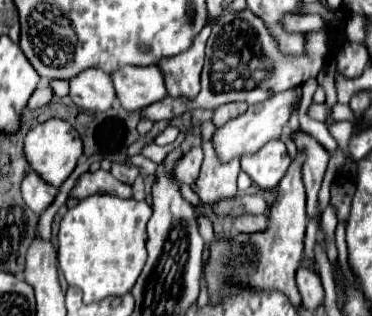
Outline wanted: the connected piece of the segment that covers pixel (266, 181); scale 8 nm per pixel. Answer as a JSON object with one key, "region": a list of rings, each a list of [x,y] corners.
{"region":[[[281,139],[269,141],[265,143],[265,147],[261,147],[261,151],[245,155],[245,159],[241,159],[241,169],[261,189],[275,189],[289,165],[291,157]]]}

